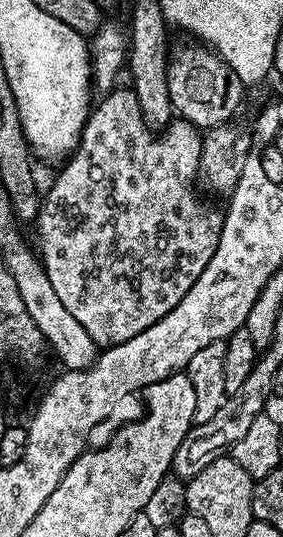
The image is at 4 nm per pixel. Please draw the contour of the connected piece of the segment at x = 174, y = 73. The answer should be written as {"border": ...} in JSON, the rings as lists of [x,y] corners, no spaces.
{"border":[[[206,45],[179,47],[170,52],[167,60],[167,84],[171,110],[178,118],[200,129],[219,127],[236,117],[243,103],[243,80],[229,69],[229,65],[216,51]]]}

